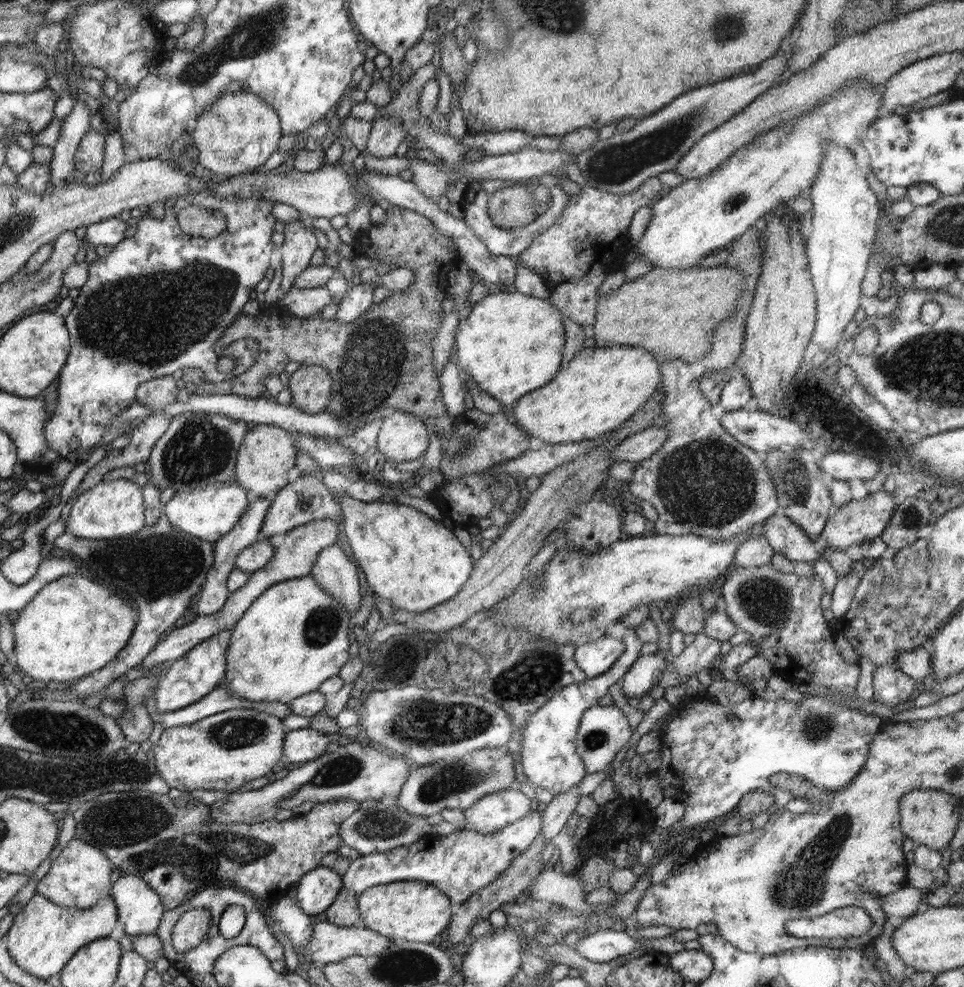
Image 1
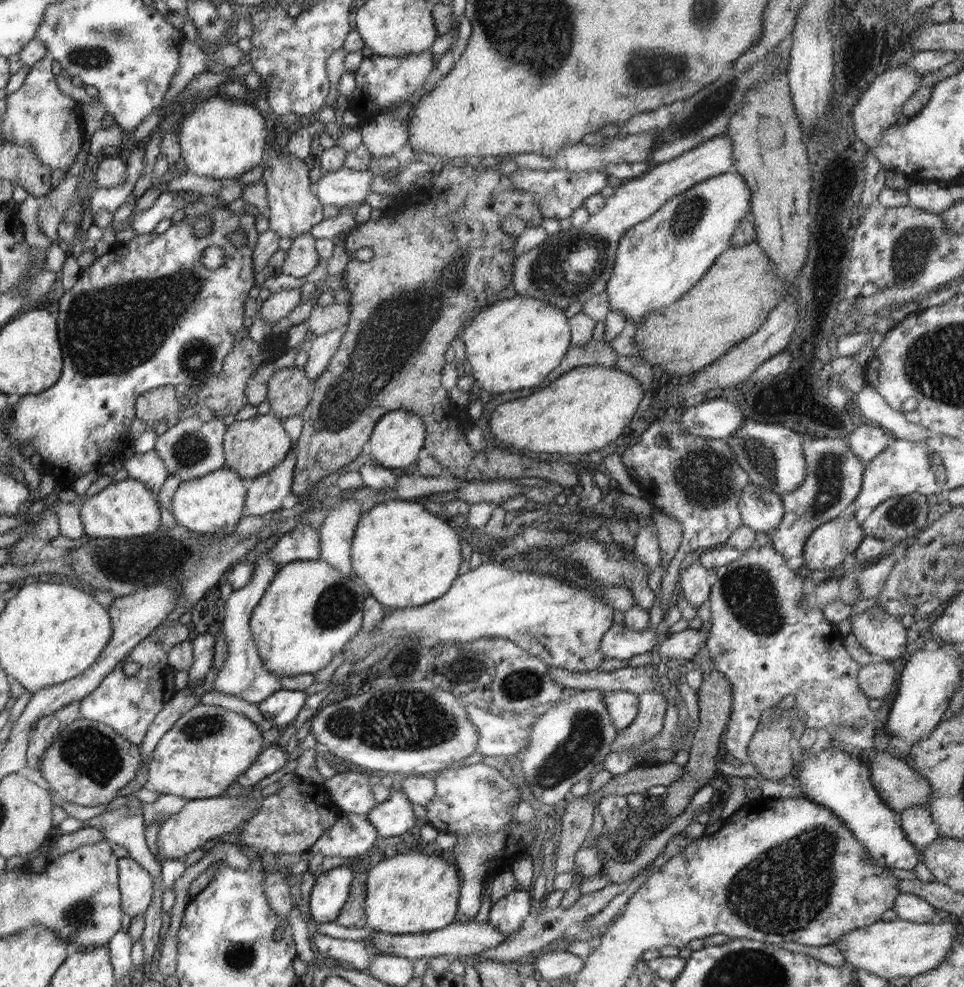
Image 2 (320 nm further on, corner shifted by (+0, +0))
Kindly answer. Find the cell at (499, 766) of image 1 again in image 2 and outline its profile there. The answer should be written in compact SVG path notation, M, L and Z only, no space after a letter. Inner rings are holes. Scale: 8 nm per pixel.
M391 790L389 797L371 808L366 817L370 824L377 828L377 834L380 836L400 836L404 832L414 830L418 819L410 803L401 790Z

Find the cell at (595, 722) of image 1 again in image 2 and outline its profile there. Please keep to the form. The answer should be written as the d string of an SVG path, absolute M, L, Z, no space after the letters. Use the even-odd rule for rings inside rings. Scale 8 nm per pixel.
M625 691L605 692L603 701L607 706L614 726L622 731L636 717L639 709L638 695Z

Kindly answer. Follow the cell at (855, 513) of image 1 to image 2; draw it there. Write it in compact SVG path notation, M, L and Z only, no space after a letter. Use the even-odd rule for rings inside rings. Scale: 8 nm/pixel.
M841 515L834 520L828 520L825 524L821 524L810 536L806 539L803 548L803 564L808 570L826 570L833 574L833 569L836 566L842 565L845 556L852 554L857 548L862 539L866 537L861 525L856 521L854 515Z

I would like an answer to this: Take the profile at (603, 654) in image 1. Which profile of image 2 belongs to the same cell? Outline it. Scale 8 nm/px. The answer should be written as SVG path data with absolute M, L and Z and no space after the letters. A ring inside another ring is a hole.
M612 624L598 644L604 659L629 660L640 654L655 652L661 639L652 630L637 632L623 624Z

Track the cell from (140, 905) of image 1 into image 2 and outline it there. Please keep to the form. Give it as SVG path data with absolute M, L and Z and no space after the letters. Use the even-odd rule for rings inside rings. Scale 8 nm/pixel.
M123 857L119 861L121 877L122 908L131 918L145 914L154 898L152 875L135 860Z

